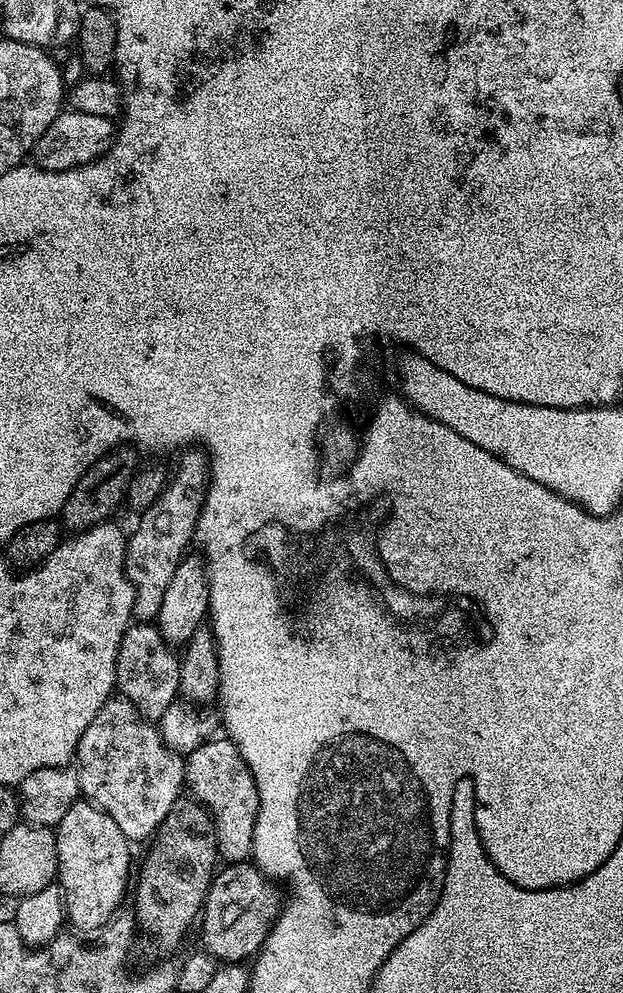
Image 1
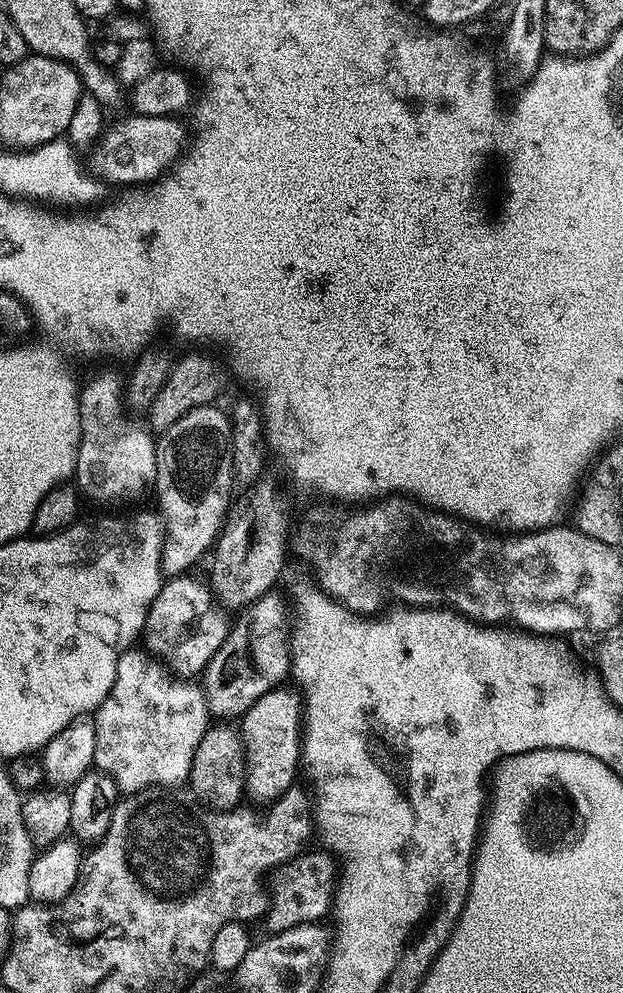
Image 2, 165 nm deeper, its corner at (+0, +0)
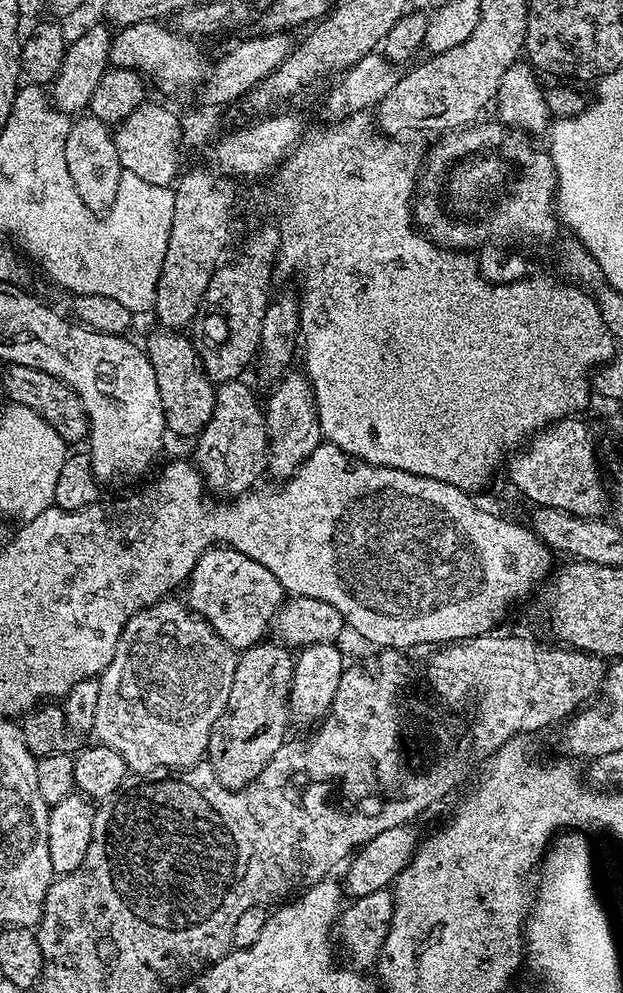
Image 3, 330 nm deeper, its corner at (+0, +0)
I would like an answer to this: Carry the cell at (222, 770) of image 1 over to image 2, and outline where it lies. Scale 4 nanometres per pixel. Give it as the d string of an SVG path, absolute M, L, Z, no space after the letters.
M281 686L273 691L262 694L262 698L258 698L258 702L254 702L254 706L250 706L250 710L246 710L243 714L242 719L238 724L238 731L240 733L240 739L244 742L244 787L246 789L247 799L257 800L258 803L264 804L263 806L271 806L288 791L289 788L293 787L297 783L296 772L298 776L298 769L302 764L302 704L298 699L295 691L287 692L287 687Z

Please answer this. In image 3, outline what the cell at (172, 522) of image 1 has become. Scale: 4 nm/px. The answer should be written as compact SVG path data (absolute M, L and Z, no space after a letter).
M243 379L221 383L216 388L216 409L205 428L195 437L194 463L213 497L235 498L244 495L266 472L268 462L268 421L265 409L244 385Z

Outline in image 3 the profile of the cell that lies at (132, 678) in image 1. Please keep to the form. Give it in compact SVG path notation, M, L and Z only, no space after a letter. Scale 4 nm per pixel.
M213 546L200 556L191 576L186 581L187 588L188 607L199 614L203 620L207 620L212 629L230 647L237 650L252 648L265 639L264 631L267 628L269 631L273 627L276 613L280 611L286 600L284 587L278 582L278 578L274 578L274 574L270 574L270 570L266 570L266 566L262 566L262 562L254 562L254 558L227 546Z

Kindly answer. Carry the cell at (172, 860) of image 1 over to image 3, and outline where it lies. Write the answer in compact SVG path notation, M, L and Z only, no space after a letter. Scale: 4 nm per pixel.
M261 642L239 653L234 670L234 686L230 686L230 698L226 710L214 722L206 753L207 763L224 788L239 790L247 788L262 774L262 770L276 756L276 751L285 747L290 721L290 693L294 673L294 656L279 642Z

